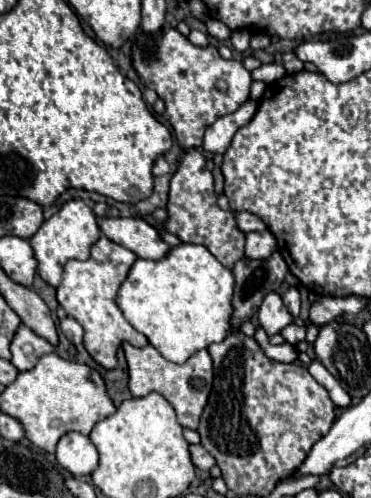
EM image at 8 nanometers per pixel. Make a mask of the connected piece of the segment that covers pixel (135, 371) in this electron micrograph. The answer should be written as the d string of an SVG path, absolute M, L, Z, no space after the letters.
M124 342L122 348L126 354L126 362L128 362L128 376L130 376L128 388L130 388L132 396L146 396L152 390L160 392L174 406L178 424L184 428L196 430L200 414L206 406L206 400L208 400L208 394L212 388L212 358L210 358L208 350L198 350L184 364L174 364L174 362L168 362L166 358L162 358L160 352L150 344L144 348L134 348L132 344Z

